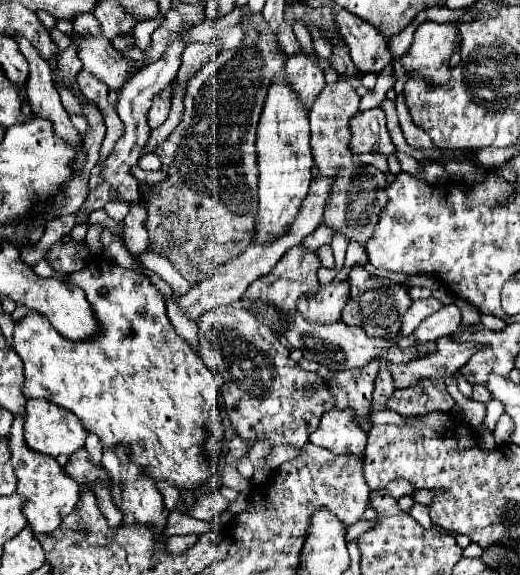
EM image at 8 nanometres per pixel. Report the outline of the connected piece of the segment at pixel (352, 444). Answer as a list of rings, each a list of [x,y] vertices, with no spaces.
[[[335,407],[333,411],[327,411],[321,417],[321,423],[319,423],[317,431],[309,437],[309,441],[313,445],[321,445],[321,447],[333,451],[335,455],[351,453],[351,455],[363,459],[367,433],[361,431],[361,427],[357,427],[357,423],[353,423],[353,419],[349,419],[349,411],[341,411]]]

